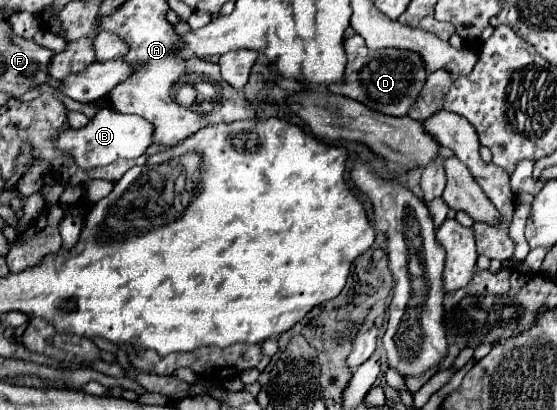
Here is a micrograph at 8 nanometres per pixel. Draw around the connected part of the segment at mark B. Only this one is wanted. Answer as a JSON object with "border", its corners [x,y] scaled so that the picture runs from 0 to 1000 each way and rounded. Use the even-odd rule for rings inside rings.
{"border":[[[187,261],[187,266],[176,266],[172,280],[151,310],[144,315],[122,310],[118,320],[104,324],[93,344],[104,368],[122,373],[144,412],[158,417],[158,412],[197,402],[219,383],[223,388],[251,383],[273,349],[273,305],[259,295],[255,285],[208,276],[197,261]]]}

